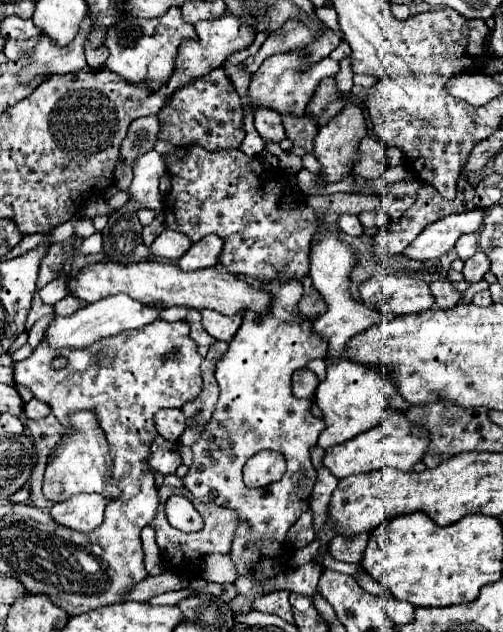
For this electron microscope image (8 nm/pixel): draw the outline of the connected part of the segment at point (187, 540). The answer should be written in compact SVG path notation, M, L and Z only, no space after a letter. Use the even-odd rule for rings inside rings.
M162 485L158 487L158 497L160 497L160 507L158 507L158 513L154 517L154 521L150 523L154 529L156 529L156 543L160 545L160 555L162 555L162 561L166 565L168 571L174 571L178 575L186 575L186 573L192 573L192 577L196 575L198 567L200 567L200 561L208 555L214 555L214 553L230 553L230 545L232 545L232 537L236 533L236 525L238 525L238 517L232 509L224 509L224 507L218 507L218 505L208 505L208 503L202 503L198 501L186 487L170 487L170 485ZM172 495L182 495L186 497L194 507L196 511L202 515L204 519L204 527L198 531L198 533L184 533L176 527L172 527L166 519L166 511L164 511L164 505L168 501L168 497Z

